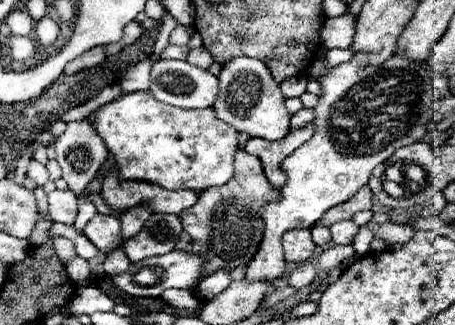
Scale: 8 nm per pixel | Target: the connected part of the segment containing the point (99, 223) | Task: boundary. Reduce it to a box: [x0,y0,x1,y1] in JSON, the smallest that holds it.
[83,215,123,253]

